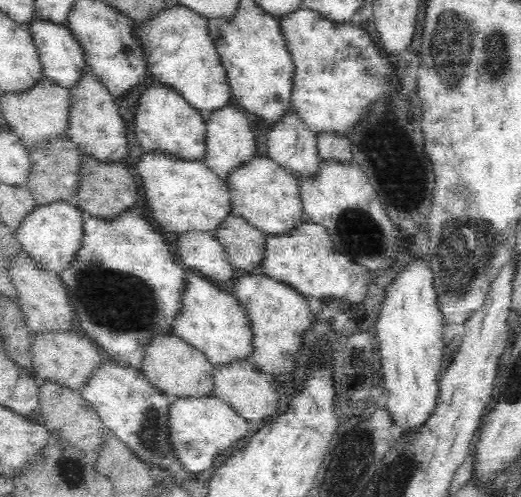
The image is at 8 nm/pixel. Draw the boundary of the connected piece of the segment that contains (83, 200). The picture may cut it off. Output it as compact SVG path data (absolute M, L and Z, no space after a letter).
M81 154L78 166L78 189L72 203L91 216L114 217L123 210L135 207L139 197L136 180L124 162L103 161Z

